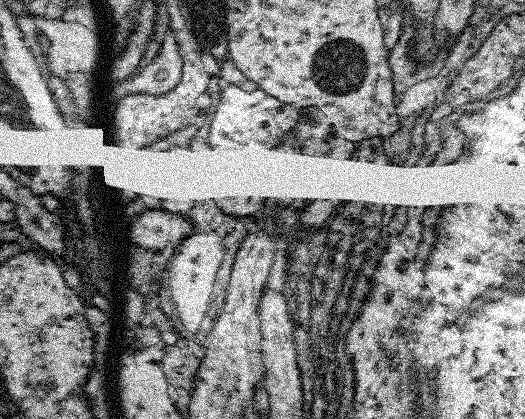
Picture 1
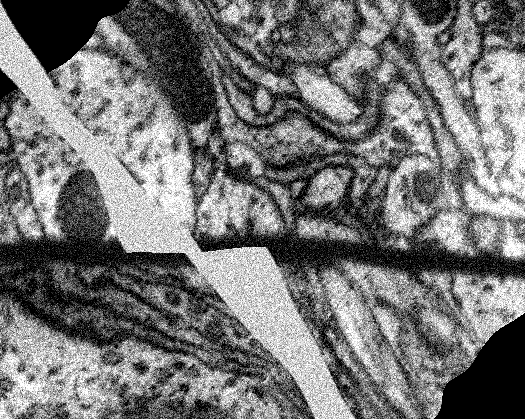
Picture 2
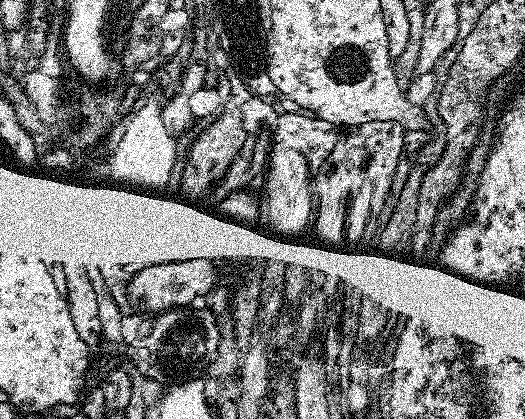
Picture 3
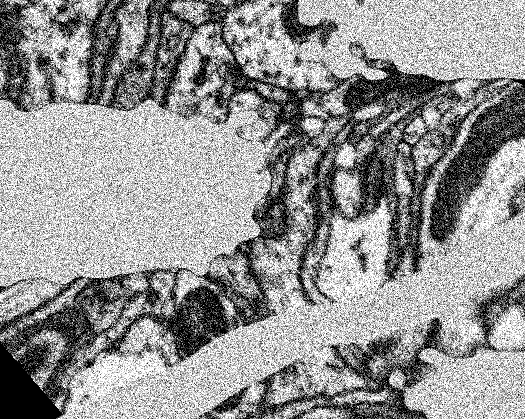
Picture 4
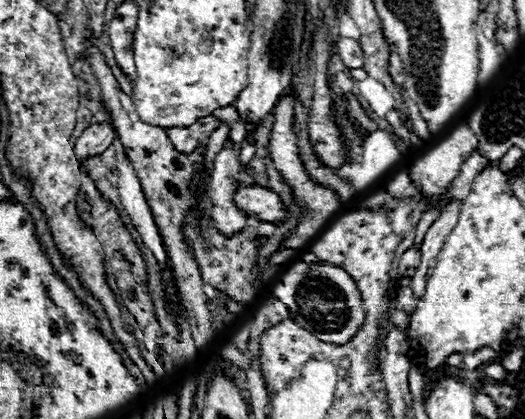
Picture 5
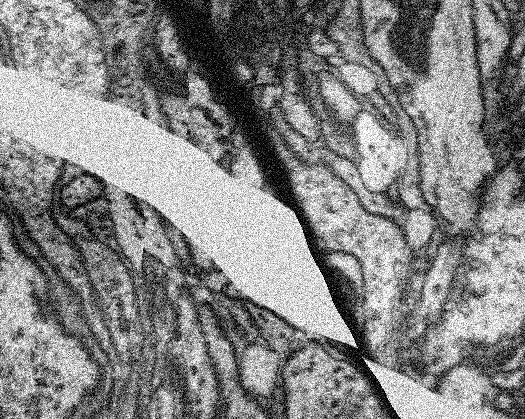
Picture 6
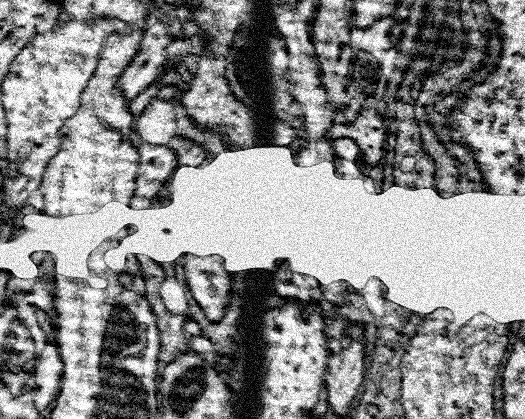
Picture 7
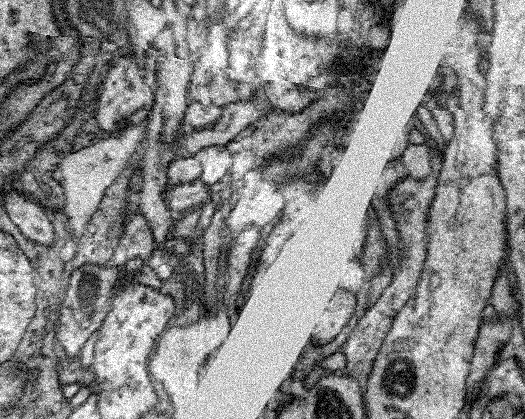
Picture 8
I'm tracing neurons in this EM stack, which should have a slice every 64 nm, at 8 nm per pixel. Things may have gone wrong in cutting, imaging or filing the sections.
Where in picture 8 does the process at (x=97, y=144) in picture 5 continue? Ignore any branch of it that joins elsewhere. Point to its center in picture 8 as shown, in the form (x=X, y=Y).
(x=35, y=223)

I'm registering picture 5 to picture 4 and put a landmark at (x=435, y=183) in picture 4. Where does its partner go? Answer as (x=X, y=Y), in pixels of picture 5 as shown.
(x=411, y=76)

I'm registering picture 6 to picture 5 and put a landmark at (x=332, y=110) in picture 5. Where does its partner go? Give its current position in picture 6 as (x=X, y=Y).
(x=317, y=90)

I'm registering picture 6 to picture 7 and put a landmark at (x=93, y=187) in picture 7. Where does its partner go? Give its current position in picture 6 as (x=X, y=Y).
(x=448, y=173)

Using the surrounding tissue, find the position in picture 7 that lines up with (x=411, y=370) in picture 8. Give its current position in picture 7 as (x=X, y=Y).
(x=118, y=322)

